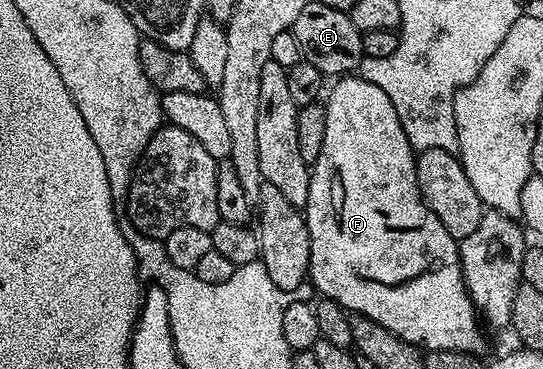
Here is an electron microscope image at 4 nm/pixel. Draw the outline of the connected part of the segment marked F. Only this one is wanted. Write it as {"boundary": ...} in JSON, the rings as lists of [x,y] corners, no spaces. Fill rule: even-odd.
{"boundary":[[[349,73],[337,78],[336,83],[326,95],[326,138],[322,140],[322,153],[318,153],[318,161],[311,168],[312,180],[310,181],[310,197],[307,207],[303,208],[304,219],[308,222],[310,233],[310,265],[308,266],[308,279],[321,292],[323,298],[333,299],[339,307],[349,313],[364,315],[370,321],[378,321],[390,333],[394,333],[402,341],[413,343],[425,352],[441,351],[471,351],[480,353],[484,347],[484,335],[480,332],[481,324],[478,322],[476,306],[472,304],[472,298],[462,277],[462,265],[460,264],[460,244],[454,236],[438,221],[436,214],[424,203],[420,195],[420,186],[416,180],[416,155],[413,152],[410,141],[402,129],[402,121],[398,121],[398,113],[394,113],[394,105],[390,105],[390,97],[378,89],[370,81],[360,78],[359,74]]]}

